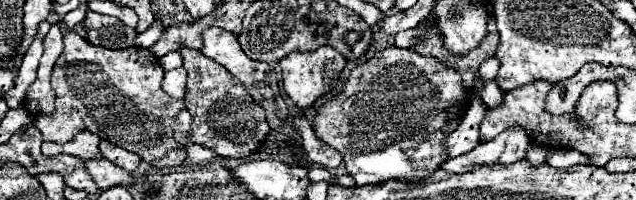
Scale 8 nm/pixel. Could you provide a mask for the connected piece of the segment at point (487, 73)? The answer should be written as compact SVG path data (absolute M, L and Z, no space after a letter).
M490 57L490 59L486 59L486 63L482 63L482 67L478 69L478 73L482 75L482 79L492 79L492 77L496 77L498 67L500 67L498 59L496 57Z

